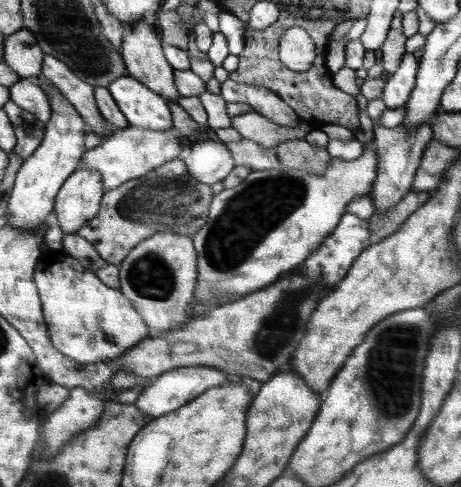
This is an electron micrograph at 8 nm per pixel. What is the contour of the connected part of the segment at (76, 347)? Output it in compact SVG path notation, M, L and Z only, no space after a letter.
M68 255L58 262L50 259L44 270L38 272L37 290L44 305L44 319L49 329L49 338L52 339L53 345L68 358L86 364L96 361L110 362L148 338L149 325L141 314L138 314L125 293L103 283L96 272L82 266L73 256Z

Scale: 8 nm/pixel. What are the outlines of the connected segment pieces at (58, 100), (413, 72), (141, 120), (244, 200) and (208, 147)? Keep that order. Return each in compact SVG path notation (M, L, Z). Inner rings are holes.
M40 76L37 81L48 93L53 116L46 123L45 136L33 157L26 159L16 173L16 182L8 198L5 216L8 219L6 225L25 231L37 231L40 225L46 224L46 216L54 211L57 194L76 172L87 149L87 128L76 107L44 76Z
M412 53L402 57L400 66L390 76L384 90L382 100L389 109L399 108L410 98L410 93L415 85L419 61Z
M127 73L107 87L129 126L162 132L173 128L173 119L166 100L137 78Z
M374 140L371 143L364 144L363 153L360 157L356 158L354 161L346 162L340 159L330 158L327 169L325 173L312 174L307 170L300 170L299 168L287 168L286 170L282 169L268 169L268 170L254 170L248 174L248 177L245 180L242 180L236 188L230 188L230 190L222 190L220 194L213 196L211 203L209 204L208 214L206 222L192 235L190 236L193 240L193 245L195 246L197 258L196 263L198 267L198 276L196 288L194 291L193 302L191 302L191 316L189 320L193 319L193 308L194 306L207 306L207 309L212 308L214 303L226 304L226 302L232 302L236 298L242 298L254 291L259 291L262 288L272 285L278 278L280 278L282 273L291 272L292 269L295 269L296 266L301 265L302 262L305 262L306 258L310 254L314 254L318 250L318 246L321 245L322 239L326 239L327 236L335 230L341 221L342 215L346 213L346 205L350 204L354 198L361 196L363 194L369 194L373 188L373 182L376 180L377 175L377 154L374 146Z
M213 141L192 146L190 156L183 161L188 174L210 186L224 180L235 167L232 153L225 144Z

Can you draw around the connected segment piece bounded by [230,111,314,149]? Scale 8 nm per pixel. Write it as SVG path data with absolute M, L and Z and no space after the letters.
M257 111L240 114L230 120L231 128L234 128L241 137L252 140L266 149L292 140L303 140L314 130L312 125L303 119L299 119L298 125L292 127L276 125Z

